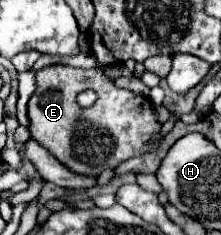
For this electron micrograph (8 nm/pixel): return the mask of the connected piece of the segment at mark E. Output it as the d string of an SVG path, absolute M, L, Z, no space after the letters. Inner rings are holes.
M67 65L43 67L41 71L37 71L37 89L29 99L29 121L31 121L31 137L79 175L101 175L101 167L117 167L129 157L149 151L151 149L147 145L149 139L161 129L147 97L119 89L113 83L113 79L107 77L101 69L77 69ZM87 89L93 89L97 93L97 99L89 109L83 109L77 103L77 95Z

